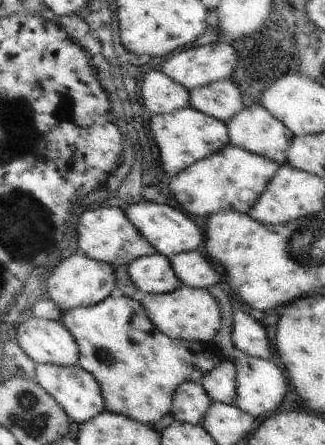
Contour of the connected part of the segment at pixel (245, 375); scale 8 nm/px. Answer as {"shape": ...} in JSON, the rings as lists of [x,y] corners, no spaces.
{"shape":[[[244,354],[239,355],[233,362],[236,366],[236,407],[259,421],[267,415],[276,413],[276,409],[282,405],[282,401],[288,393],[289,380],[285,376],[283,368],[274,365],[272,360],[264,361],[264,359],[248,357]]]}

